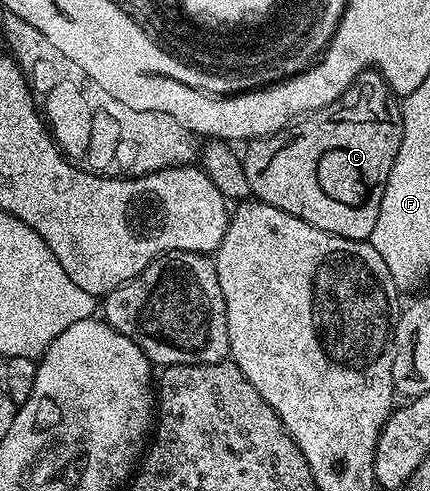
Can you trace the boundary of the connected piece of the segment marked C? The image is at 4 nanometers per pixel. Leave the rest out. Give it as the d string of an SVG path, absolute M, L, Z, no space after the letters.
M374 69L362 71L355 82L335 103L314 112L313 118L299 135L286 139L286 134L252 139L242 152L245 177L249 177L251 194L258 202L268 203L293 217L301 217L309 225L342 239L370 240L377 225L377 213L393 169L403 136L403 109L394 91Z

